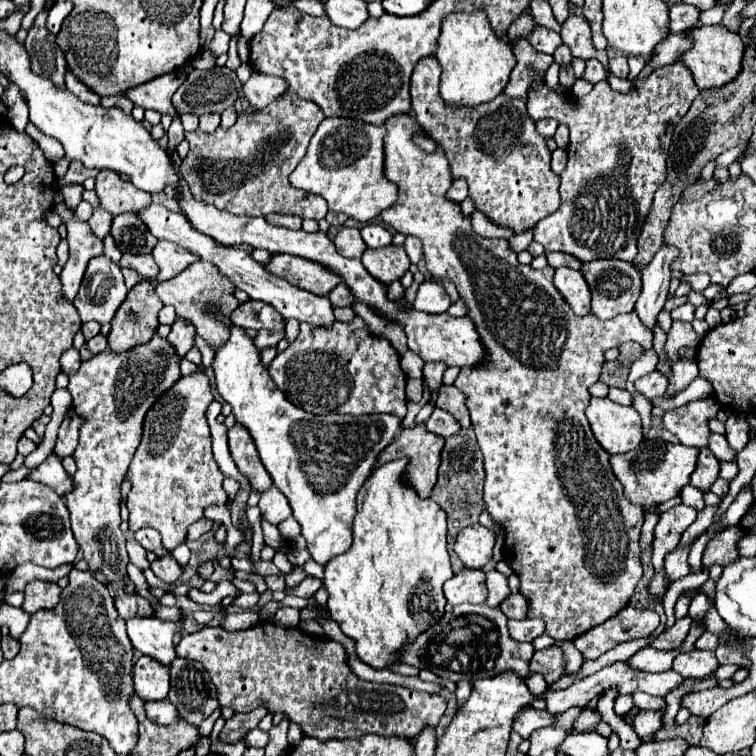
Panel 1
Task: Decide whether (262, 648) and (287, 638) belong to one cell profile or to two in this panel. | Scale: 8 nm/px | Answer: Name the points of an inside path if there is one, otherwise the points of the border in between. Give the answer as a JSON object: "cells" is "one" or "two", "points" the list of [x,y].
{"cells":"one","points":[[272,644]]}

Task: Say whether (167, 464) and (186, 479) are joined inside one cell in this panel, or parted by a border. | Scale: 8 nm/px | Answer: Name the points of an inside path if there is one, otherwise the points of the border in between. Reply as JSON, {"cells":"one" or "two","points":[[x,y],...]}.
{"cells":"one","points":[[175,471]]}

